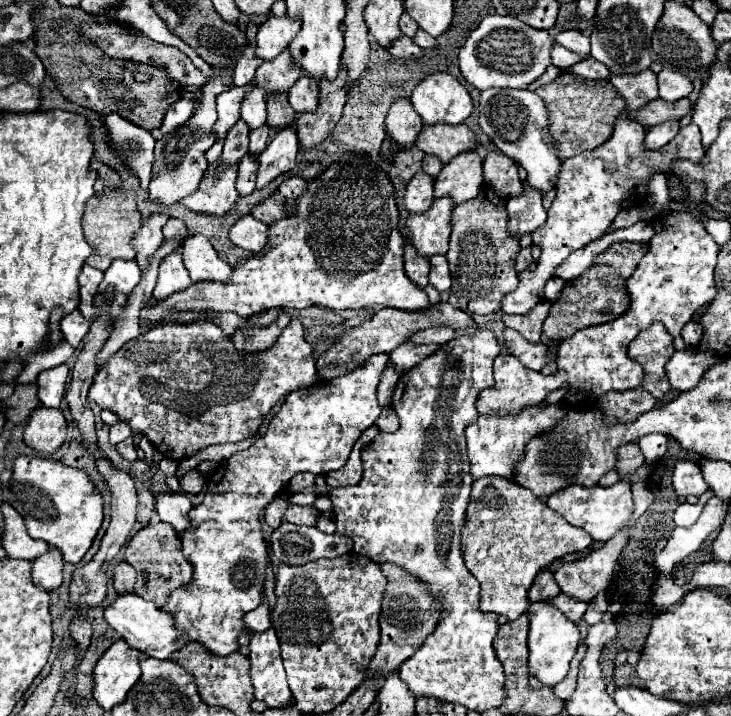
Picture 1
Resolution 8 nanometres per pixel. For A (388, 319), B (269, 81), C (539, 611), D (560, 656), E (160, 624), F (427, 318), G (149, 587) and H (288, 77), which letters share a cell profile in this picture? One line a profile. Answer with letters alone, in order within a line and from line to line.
A F
B H
C D
E
G

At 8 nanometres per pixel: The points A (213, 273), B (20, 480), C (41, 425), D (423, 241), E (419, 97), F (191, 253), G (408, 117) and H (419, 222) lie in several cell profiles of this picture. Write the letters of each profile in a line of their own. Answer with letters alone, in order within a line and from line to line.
A F
B
C
D H
E
G

